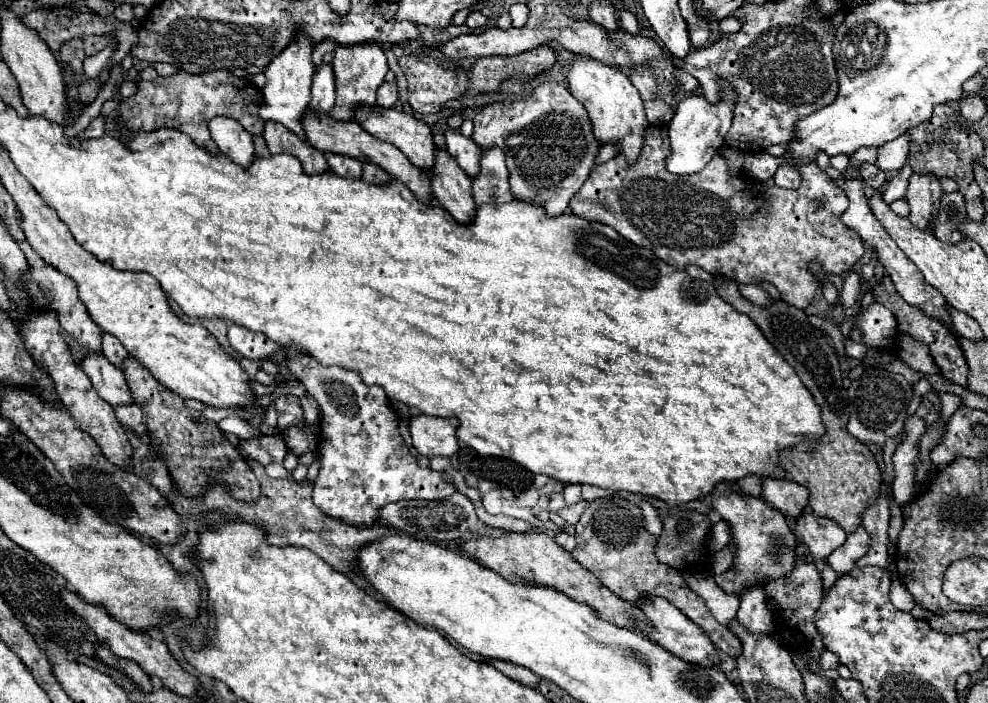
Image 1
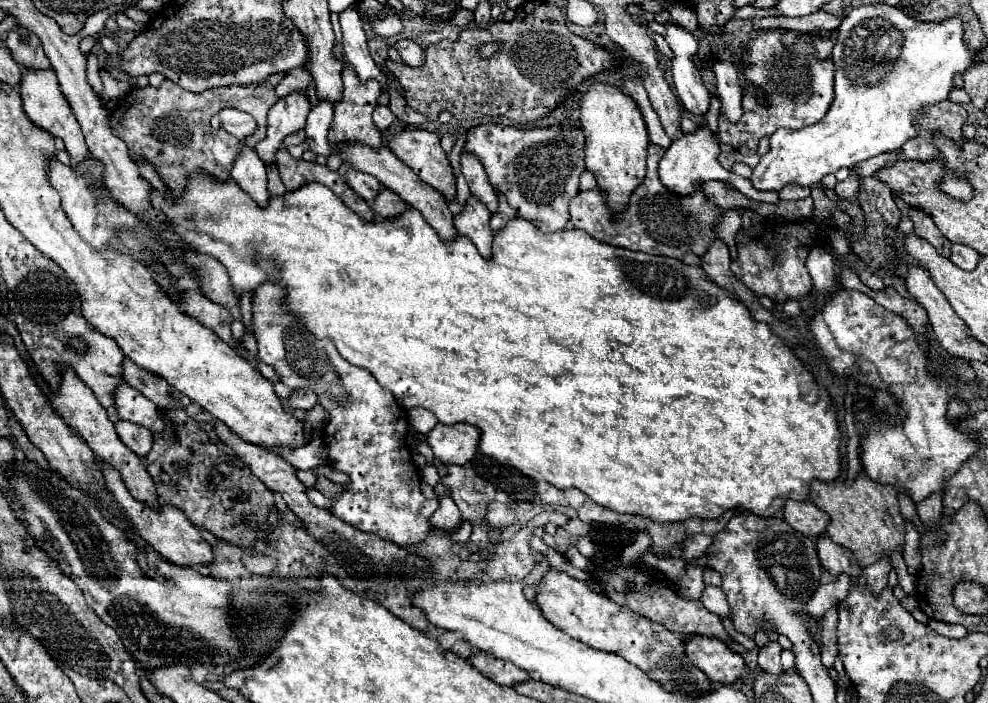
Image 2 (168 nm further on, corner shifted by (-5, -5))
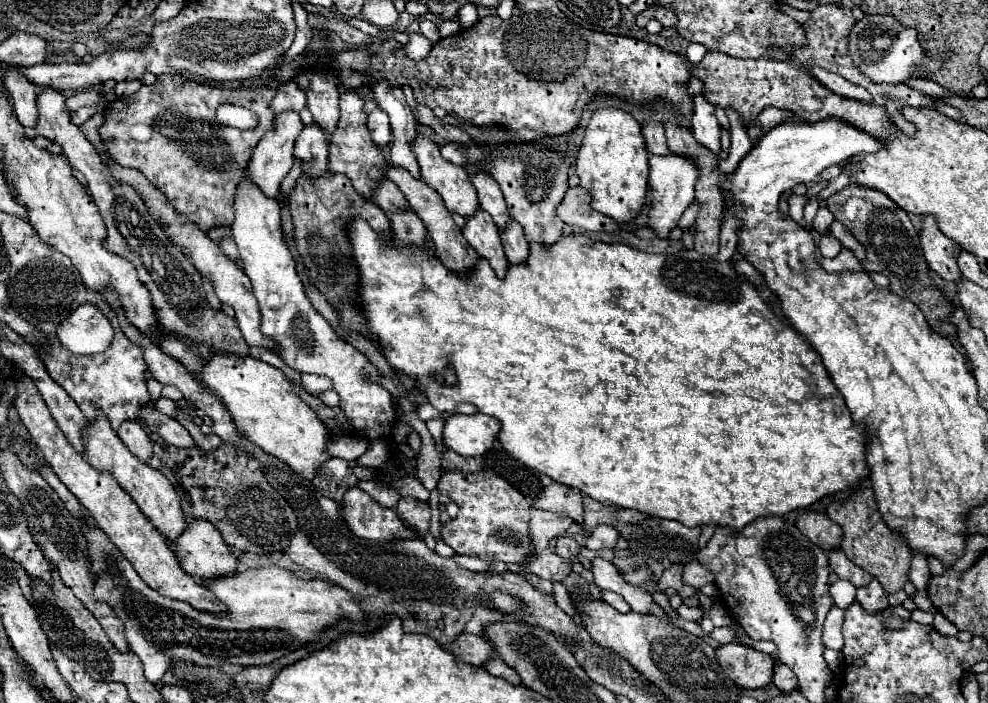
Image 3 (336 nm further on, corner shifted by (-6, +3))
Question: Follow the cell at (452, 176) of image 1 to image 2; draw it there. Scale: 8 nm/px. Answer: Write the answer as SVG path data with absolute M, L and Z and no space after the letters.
M470 198L462 214L454 218L454 226L458 234L470 238L486 260L492 256L492 240L494 240L494 232L490 230L490 216L492 214L480 200Z

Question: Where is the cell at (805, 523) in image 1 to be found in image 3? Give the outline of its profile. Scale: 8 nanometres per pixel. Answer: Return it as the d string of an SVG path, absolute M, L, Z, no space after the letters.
M835 548L835 550L829 552L829 564L831 564L831 570L833 570L839 578L849 580L849 582L855 584L857 588L871 582L869 572L865 572L865 570L863 570L861 566L857 566L857 564L853 564L839 548Z

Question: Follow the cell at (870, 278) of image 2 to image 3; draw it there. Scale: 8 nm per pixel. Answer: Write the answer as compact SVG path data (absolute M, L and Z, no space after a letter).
M833 222L831 226L829 226L829 236L833 236L833 238L837 238L841 244L843 244L843 248L849 248L859 260L863 260L865 256L867 256L867 250L853 238L853 234L843 226L843 224L839 224L839 222Z

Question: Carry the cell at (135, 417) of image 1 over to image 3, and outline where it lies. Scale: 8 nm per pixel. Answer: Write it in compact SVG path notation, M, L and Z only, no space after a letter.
M125 420L119 430L117 430L117 436L123 440L123 444L143 462L149 460L151 456L151 440L149 440L149 434L147 430L139 424L139 420Z

